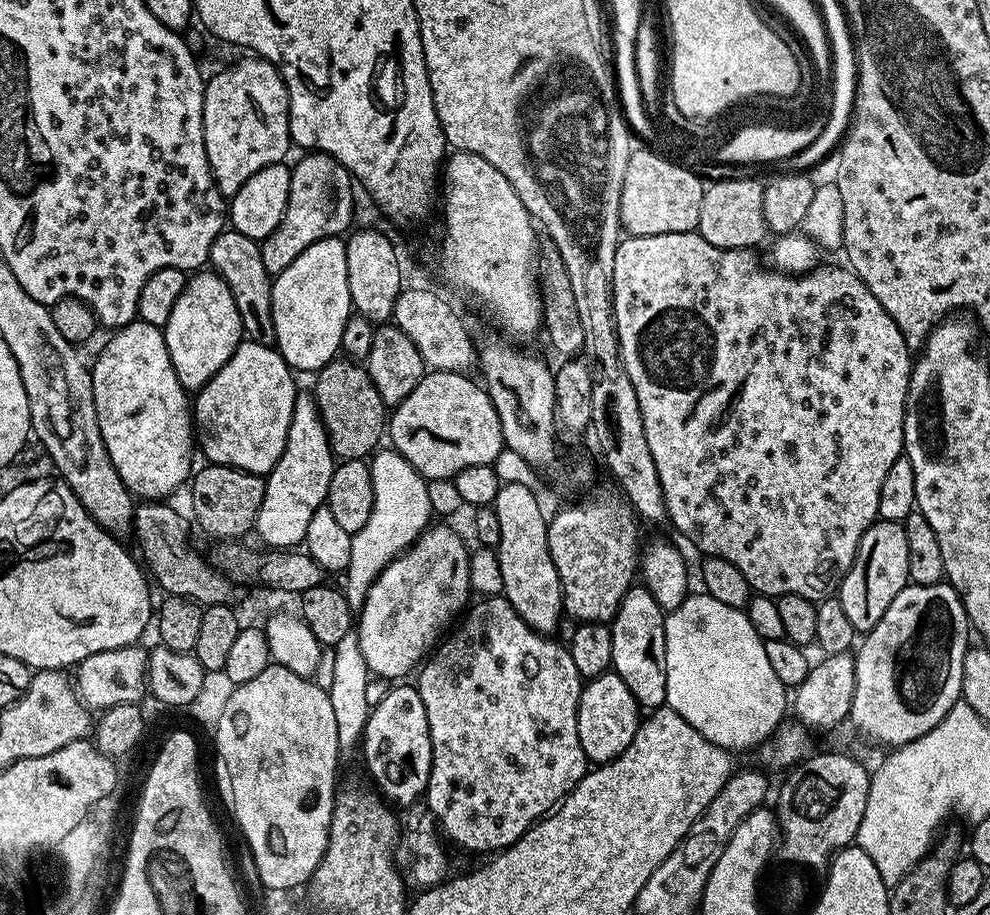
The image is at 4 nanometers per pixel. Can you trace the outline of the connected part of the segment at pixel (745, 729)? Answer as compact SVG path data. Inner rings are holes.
M689 594L681 604L671 609L664 617L664 633L666 634L666 704L675 710L678 714L682 714L682 718L686 718L686 722L690 722L690 726L694 726L694 730L698 730L698 734L702 734L702 738L706 738L714 746L725 748L727 752L739 754L747 748L752 750L759 749L760 745L780 727L785 719L784 708L789 707L790 696L786 691L784 684L778 682L778 678L774 674L774 670L770 667L770 661L766 659L766 646L763 638L758 634L758 630L754 630L754 626L750 626L750 618L747 611L743 608L735 608L734 606L726 606L723 602L718 602L718 598L707 594Z

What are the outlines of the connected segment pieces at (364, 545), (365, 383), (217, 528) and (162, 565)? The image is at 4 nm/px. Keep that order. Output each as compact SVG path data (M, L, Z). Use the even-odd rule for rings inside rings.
M381 447L371 457L370 478L374 482L374 510L370 510L370 519L366 521L366 526L352 533L350 562L346 569L348 585L343 585L342 588L348 605L354 610L362 607L368 587L376 581L380 571L401 552L411 548L434 520L428 481L395 448Z
M337 358L315 373L314 380L316 405L326 426L333 457L337 461L371 457L381 447L386 436L386 405L382 402L367 367L355 360Z
M205 463L203 465L204 469L197 471L195 475L191 477L190 480L190 489L192 488L192 512L191 515L194 517L196 515L196 520L200 523L200 528L205 532L208 536L217 536L215 539L220 542L236 542L241 538L240 536L244 536L247 532L251 533L256 526L256 519L258 518L258 510L262 506L262 498L264 497L264 485L266 483L264 476L256 476L252 472L243 472L242 470L238 470L237 468L231 468L230 466L226 466L225 464L210 464Z
M140 502L135 505L135 511L132 532L140 547L138 556L155 587L161 588L161 593L195 600L201 606L222 604L229 599L228 577L192 549L192 544L188 541L187 515L184 517L182 513L175 512L168 502Z

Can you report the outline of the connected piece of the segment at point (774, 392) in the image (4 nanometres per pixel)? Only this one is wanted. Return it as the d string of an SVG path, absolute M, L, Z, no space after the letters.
M697 231L650 234L649 236L625 235L614 254L614 282L612 283L612 309L620 343L620 361L624 364L626 374L630 374L630 382L634 382L634 394L638 394L638 406L642 410L642 426L646 430L646 443L650 446L650 454L654 454L654 466L658 466L658 482L662 486L670 524L673 524L698 551L704 552L705 557L717 556L730 562L730 566L734 566L740 571L742 578L746 578L748 587L753 593L773 598L786 594L798 594L807 600L819 602L829 599L839 589L842 577L852 568L858 542L862 542L862 534L866 534L866 530L878 519L878 493L882 491L882 482L886 479L890 466L894 466L894 462L904 451L904 407L906 406L908 375L912 372L914 360L910 355L908 344L904 341L902 330L898 330L894 318L886 314L882 302L878 302L878 298L870 294L862 278L858 278L851 268L817 266L812 271L800 275L789 274L773 270L771 267L763 268L756 261L756 254L755 251L747 248L715 248L710 246L710 242L706 242L706 238L702 238Z

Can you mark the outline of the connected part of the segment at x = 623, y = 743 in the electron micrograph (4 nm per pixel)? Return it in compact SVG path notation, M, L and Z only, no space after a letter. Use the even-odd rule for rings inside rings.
M614 671L591 677L580 689L578 702L578 742L593 765L599 766L616 760L630 746L642 719L642 709L626 682Z

